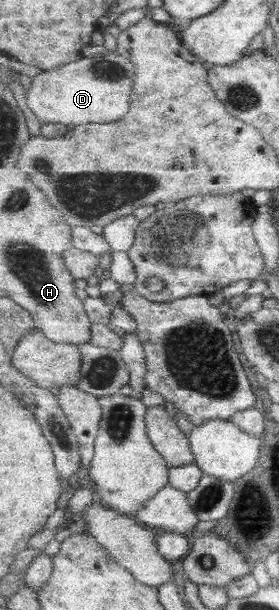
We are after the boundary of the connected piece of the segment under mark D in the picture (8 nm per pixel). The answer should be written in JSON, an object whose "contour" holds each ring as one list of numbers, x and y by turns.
{"contour":[[120,55,120,78,118,80,102,78,96,72,96,58,83,56,76,62,37,74,33,78,32,86,26,92,26,104,41,124,60,122,68,126,82,126,89,123,114,126,114,123,123,120,130,111,130,104,133,101,133,94,135,94,136,71,137,66,129,58]]}

